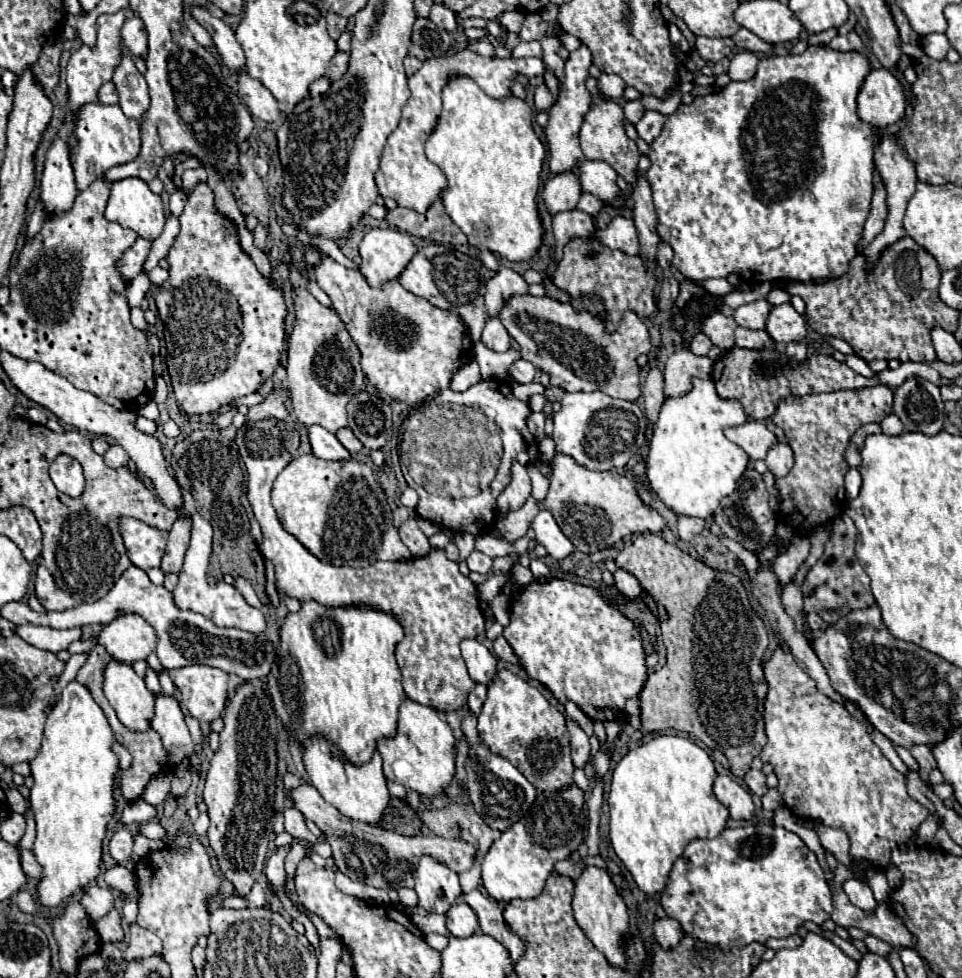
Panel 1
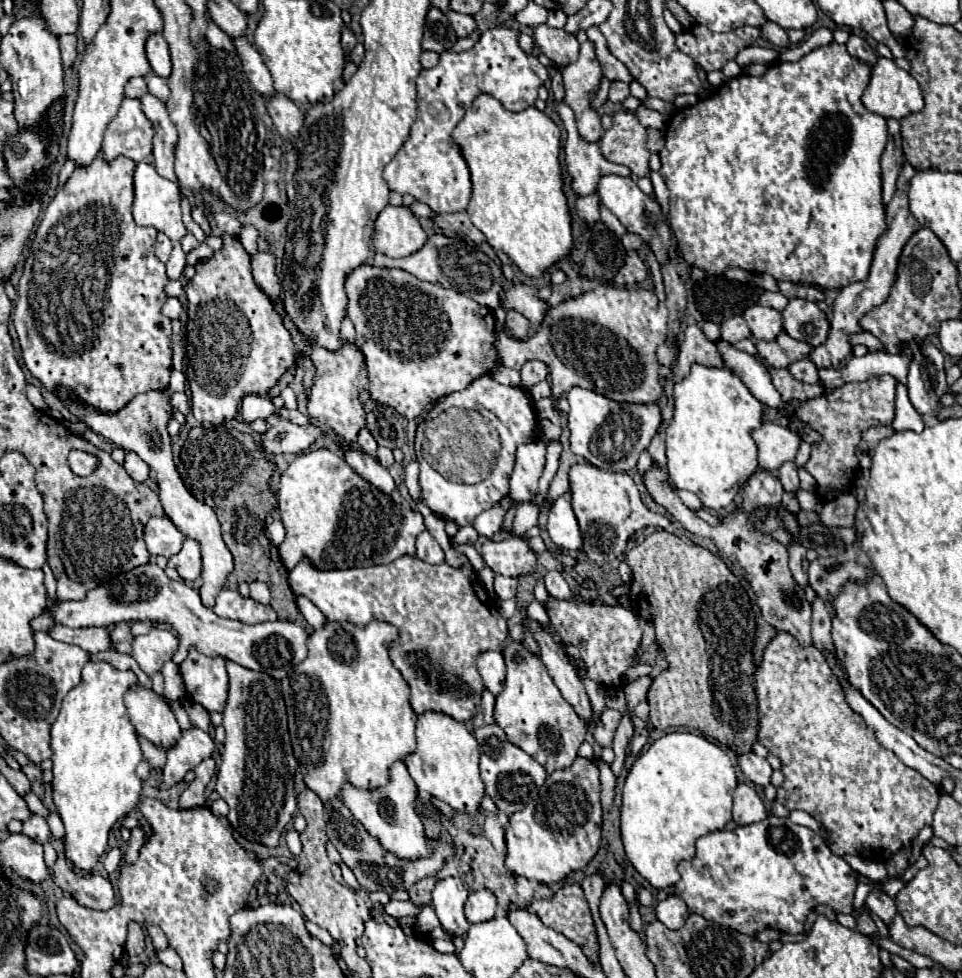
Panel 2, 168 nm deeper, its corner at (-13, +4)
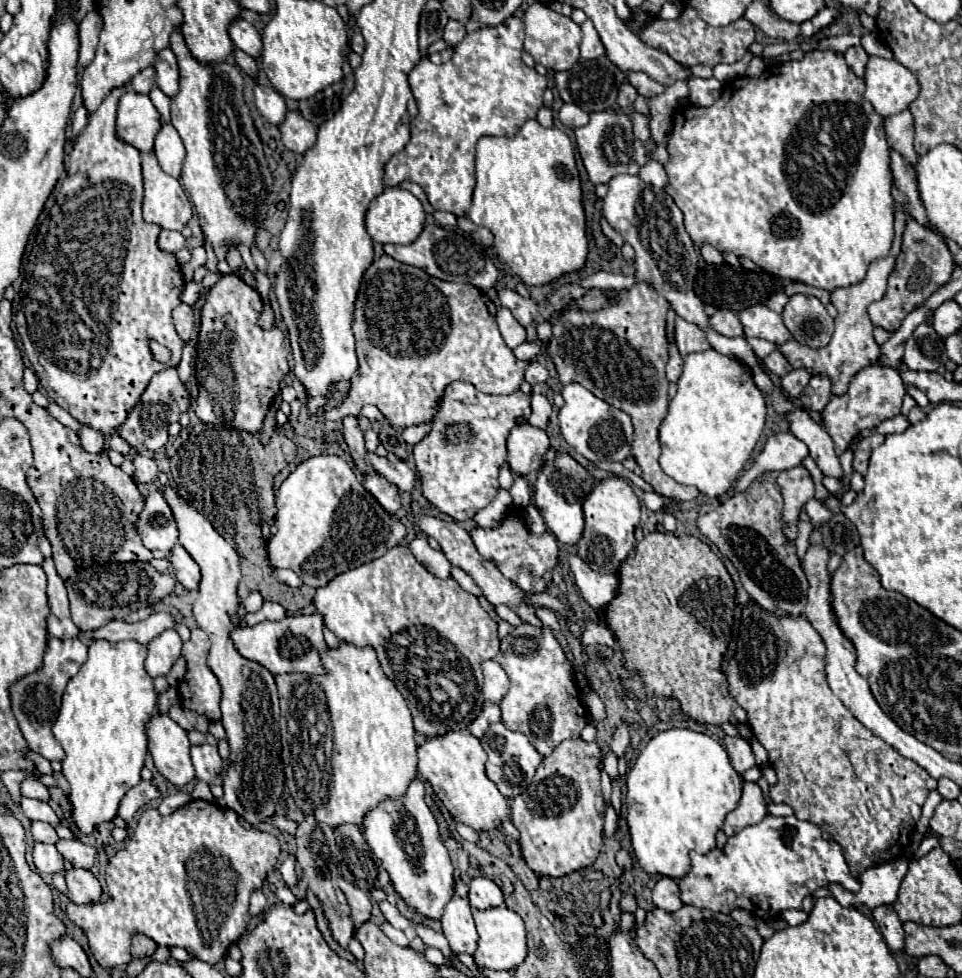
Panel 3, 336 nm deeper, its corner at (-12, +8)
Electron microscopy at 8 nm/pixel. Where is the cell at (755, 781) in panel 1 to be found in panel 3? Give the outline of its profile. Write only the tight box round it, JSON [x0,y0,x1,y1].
[723,737,755,775]

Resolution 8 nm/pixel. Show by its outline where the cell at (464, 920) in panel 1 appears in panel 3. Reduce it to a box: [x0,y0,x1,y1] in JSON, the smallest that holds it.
[469,877,503,909]

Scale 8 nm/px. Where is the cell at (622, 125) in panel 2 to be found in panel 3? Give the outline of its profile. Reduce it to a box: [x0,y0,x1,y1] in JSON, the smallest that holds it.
[631,113,651,141]

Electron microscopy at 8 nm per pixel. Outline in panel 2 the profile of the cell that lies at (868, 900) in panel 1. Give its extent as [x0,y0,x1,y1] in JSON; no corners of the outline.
[866,889,896,923]

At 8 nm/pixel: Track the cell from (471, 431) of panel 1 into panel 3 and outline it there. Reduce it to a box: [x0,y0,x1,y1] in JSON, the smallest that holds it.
[413,383,531,521]

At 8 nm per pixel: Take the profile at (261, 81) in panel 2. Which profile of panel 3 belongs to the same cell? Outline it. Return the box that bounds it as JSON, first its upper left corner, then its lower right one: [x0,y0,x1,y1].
[255,85,287,125]

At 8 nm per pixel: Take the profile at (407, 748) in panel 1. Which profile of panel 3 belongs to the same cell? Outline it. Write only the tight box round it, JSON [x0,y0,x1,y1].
[417,731,509,831]

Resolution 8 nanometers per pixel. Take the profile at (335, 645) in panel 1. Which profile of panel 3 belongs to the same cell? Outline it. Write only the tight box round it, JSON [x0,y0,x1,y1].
[275,643,417,829]

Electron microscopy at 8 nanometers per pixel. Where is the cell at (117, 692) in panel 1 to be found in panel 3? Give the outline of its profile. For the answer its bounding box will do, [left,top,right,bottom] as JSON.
[147,713,195,787]

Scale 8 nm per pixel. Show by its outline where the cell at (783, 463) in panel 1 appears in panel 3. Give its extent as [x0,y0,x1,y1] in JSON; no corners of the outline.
[777,465,815,539]

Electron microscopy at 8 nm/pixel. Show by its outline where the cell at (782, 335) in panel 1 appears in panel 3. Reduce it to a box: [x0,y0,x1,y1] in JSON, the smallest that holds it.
[783,295,833,347]

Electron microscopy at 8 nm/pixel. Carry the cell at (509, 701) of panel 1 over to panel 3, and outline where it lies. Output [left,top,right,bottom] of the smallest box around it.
[495,623,587,757]

